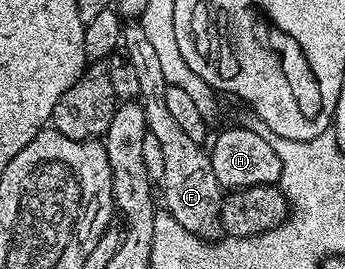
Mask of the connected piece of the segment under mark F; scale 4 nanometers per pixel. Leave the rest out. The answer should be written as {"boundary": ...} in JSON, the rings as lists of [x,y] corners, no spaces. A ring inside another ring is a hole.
{"boundary":[[[131,21],[124,26],[122,46],[135,64],[140,77],[139,96],[146,113],[148,132],[157,137],[157,141],[161,142],[161,149],[164,150],[165,173],[161,180],[164,208],[187,232],[214,241],[223,233],[220,217],[224,196],[213,170],[210,152],[205,147],[202,148],[203,145],[198,140],[190,137],[170,112],[165,98],[170,84],[165,81],[162,64],[146,36],[142,22]]]}

